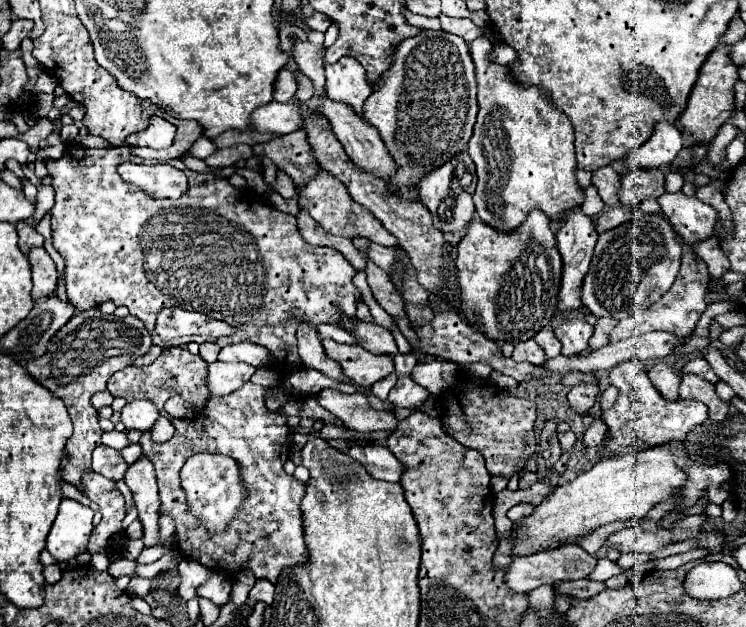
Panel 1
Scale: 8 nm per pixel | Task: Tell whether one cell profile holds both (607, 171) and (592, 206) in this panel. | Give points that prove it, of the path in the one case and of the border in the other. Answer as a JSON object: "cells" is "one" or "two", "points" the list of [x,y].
{"cells":"two","points":[[592,185],[593,187],[596,187],[596,190],[598,191],[600,198],[604,201],[605,207]]}

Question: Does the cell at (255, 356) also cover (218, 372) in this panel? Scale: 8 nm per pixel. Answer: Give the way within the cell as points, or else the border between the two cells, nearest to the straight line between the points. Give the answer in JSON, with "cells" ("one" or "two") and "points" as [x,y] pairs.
{"cells":"two","points":[[217,361],[229,363],[246,363],[250,366],[253,366],[255,369]]}

